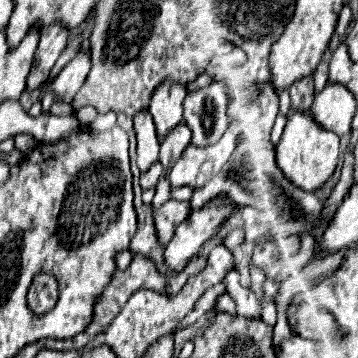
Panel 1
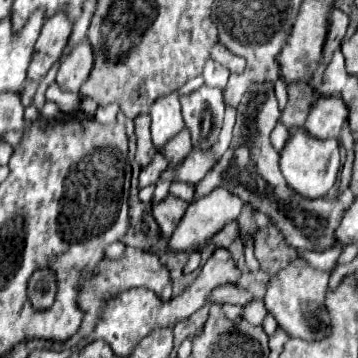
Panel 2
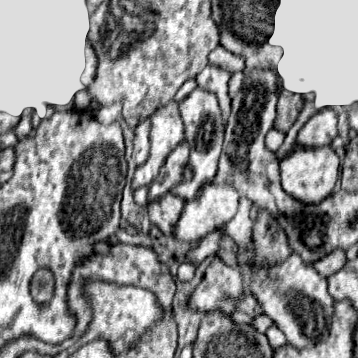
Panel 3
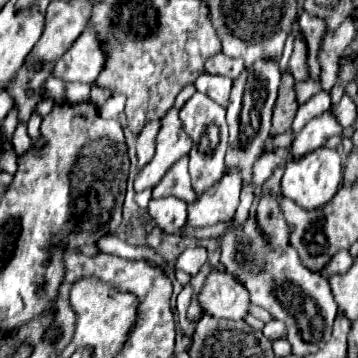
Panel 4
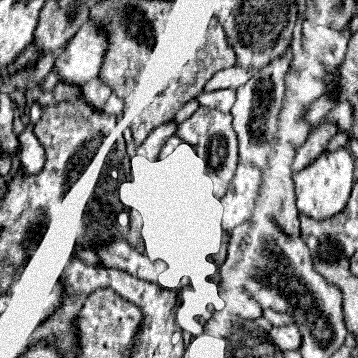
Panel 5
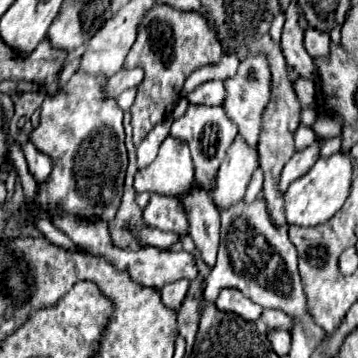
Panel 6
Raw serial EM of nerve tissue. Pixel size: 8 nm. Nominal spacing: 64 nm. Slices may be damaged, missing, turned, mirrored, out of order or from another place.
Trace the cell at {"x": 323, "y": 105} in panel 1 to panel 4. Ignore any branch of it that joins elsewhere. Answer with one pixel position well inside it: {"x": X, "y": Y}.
{"x": 316, "y": 134}

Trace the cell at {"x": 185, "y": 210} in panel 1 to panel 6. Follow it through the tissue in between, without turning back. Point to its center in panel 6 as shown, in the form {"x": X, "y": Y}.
{"x": 164, "y": 213}

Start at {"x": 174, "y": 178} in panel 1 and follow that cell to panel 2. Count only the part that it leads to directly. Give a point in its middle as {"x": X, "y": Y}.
{"x": 201, "y": 162}

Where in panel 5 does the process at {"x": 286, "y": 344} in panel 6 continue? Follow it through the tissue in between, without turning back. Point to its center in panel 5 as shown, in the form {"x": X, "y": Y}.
{"x": 287, "y": 337}

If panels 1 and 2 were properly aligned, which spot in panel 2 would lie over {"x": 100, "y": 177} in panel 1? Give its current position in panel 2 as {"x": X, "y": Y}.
{"x": 99, "y": 173}

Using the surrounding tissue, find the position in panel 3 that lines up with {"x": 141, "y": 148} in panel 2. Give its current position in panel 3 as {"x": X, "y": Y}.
{"x": 138, "y": 148}

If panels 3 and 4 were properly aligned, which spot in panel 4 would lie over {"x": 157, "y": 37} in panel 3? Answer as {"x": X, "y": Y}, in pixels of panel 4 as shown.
{"x": 157, "y": 34}

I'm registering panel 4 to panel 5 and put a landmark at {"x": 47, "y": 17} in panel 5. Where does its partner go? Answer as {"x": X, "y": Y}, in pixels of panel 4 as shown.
{"x": 56, "y": 17}

